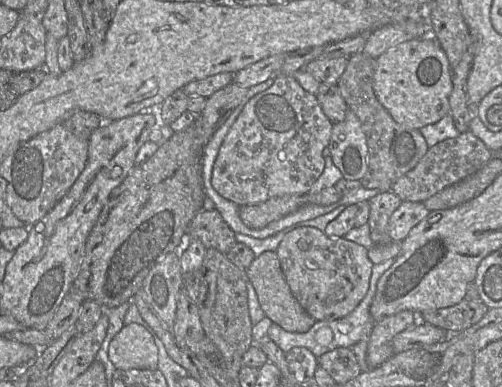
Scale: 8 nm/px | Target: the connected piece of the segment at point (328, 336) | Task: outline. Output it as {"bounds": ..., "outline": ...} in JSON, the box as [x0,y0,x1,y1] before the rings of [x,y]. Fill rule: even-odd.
{"bounds":[266,259,394,371],"outline":[[[388,259],[379,264],[374,264],[366,296],[347,316],[336,320],[316,321],[306,333],[287,332],[277,324],[273,323],[267,331],[266,338],[277,344],[284,353],[294,347],[303,347],[308,349],[316,358],[336,348],[351,348],[357,358],[361,371],[370,370],[366,360],[366,354],[368,348],[368,337],[375,325],[375,321],[370,314],[370,306],[375,296],[377,283],[380,277],[392,266],[393,263],[394,259]]]}

